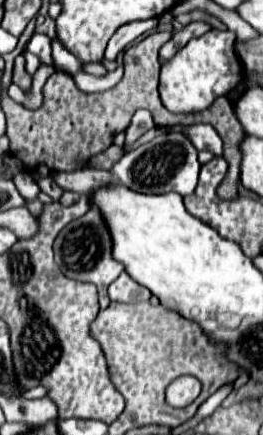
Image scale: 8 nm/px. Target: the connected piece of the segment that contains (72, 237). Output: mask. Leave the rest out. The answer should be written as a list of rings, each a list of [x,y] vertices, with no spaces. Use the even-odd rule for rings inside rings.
[[[90,208],[82,218],[72,220],[54,240],[54,258],[60,266],[60,270],[82,282],[92,282],[98,288],[100,296],[100,308],[106,308],[110,304],[108,300],[108,286],[114,282],[122,272],[124,266],[118,260],[112,260],[112,238],[110,230],[106,226],[106,220],[98,208]]]

